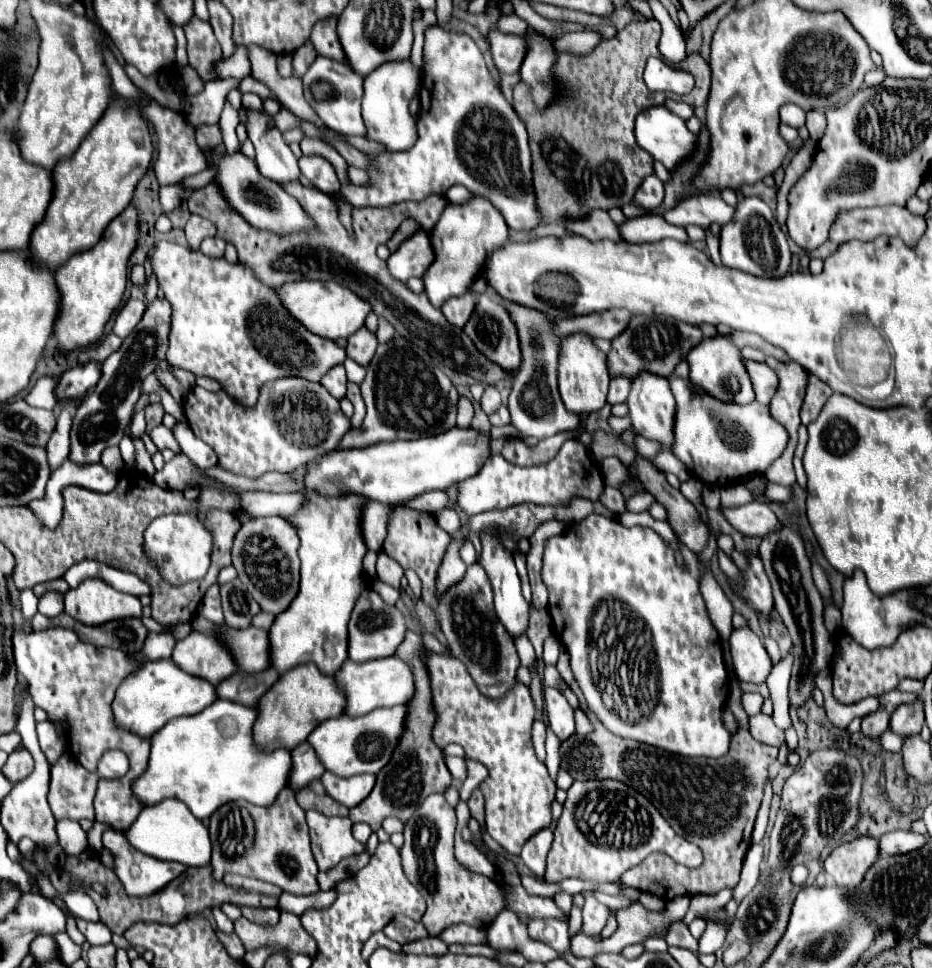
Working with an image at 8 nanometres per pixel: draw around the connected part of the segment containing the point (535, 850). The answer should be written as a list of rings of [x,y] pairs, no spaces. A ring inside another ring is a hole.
[[[543,828],[541,832],[537,832],[537,836],[531,836],[531,838],[523,844],[521,858],[523,858],[523,862],[525,862],[537,876],[543,876],[543,872],[545,872],[543,854],[549,852],[551,840],[553,840],[553,830],[551,830],[551,828]]]

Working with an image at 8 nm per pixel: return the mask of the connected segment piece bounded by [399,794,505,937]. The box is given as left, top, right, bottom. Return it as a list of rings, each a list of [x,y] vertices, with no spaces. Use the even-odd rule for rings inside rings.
[[[433,794],[405,824],[405,844],[399,850],[407,880],[421,892],[427,902],[427,912],[421,922],[432,937],[438,936],[447,926],[461,922],[469,926],[473,924],[477,928],[487,928],[505,908],[503,884],[477,872],[469,872],[467,868],[461,868],[461,864],[457,864],[453,854],[455,822],[455,810],[447,804],[445,796]]]

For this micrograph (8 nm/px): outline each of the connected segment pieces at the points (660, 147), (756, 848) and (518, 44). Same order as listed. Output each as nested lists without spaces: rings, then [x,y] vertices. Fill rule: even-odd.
[[[651,106],[643,110],[643,116],[635,118],[635,140],[637,146],[649,152],[667,170],[673,170],[691,154],[697,136],[665,106]]]
[[[752,844],[743,861],[739,883],[733,888],[733,899],[738,903],[751,892],[758,882],[763,844]]]
[[[493,30],[489,32],[487,42],[491,46],[491,56],[493,56],[497,70],[501,74],[517,74],[525,58],[525,50],[527,50],[525,38]]]

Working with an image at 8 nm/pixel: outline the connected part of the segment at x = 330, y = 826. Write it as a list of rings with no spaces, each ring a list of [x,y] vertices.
[[[309,810],[307,824],[311,830],[311,848],[319,870],[329,870],[345,856],[363,852],[363,846],[351,836],[353,822],[349,818],[329,818]]]

